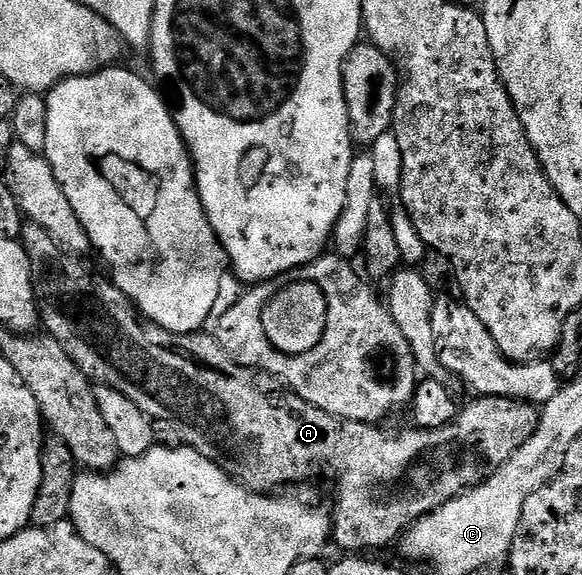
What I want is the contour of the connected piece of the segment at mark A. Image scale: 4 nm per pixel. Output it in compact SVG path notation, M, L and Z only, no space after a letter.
M26 222L23 223L20 239L28 254L28 262L32 262L32 282L34 283L34 293L38 299L38 315L41 323L44 328L46 324L45 331L52 338L56 338L56 342L60 342L60 346L64 346L68 358L72 358L72 362L76 362L76 366L80 366L82 373L91 382L95 385L107 384L109 388L120 390L120 394L132 398L132 402L136 402L136 406L140 406L140 410L144 410L144 414L148 414L155 421L167 420L168 423L175 424L186 435L185 443L189 447L197 448L200 454L204 454L204 458L216 462L225 472L234 477L237 483L243 484L252 492L270 494L275 490L285 489L282 488L285 484L298 484L301 480L314 480L317 476L342 476L342 493L338 496L338 505L332 508L332 540L335 545L338 543L340 547L347 548L350 551L347 553L362 554L365 553L362 552L365 548L386 548L393 540L395 543L402 533L407 528L412 527L417 520L424 518L432 510L444 506L444 502L452 502L458 499L460 494L467 492L468 489L476 487L477 484L483 484L493 472L500 470L500 466L504 466L504 462L508 462L508 458L512 458L512 454L516 454L516 450L520 446L524 446L524 442L528 442L528 438L532 438L532 434L538 426L540 412L535 405L527 404L525 400L513 400L499 396L474 398L474 401L467 408L465 405L459 411L458 419L452 421L448 426L440 426L436 430L409 426L410 428L404 429L403 432L385 432L382 426L378 424L365 424L355 420L337 420L332 414L304 402L304 398L295 396L289 390L278 392L279 385L277 383L266 382L270 384L262 385L263 377L255 369L237 364L219 346L213 335L207 334L205 331L176 334L164 330L159 324L143 319L138 309L134 307L134 303L114 285L113 279L107 278L105 275L103 275L104 277L97 276L85 264L87 261L83 257L65 252L48 234L48 230L44 230L31 222Z

